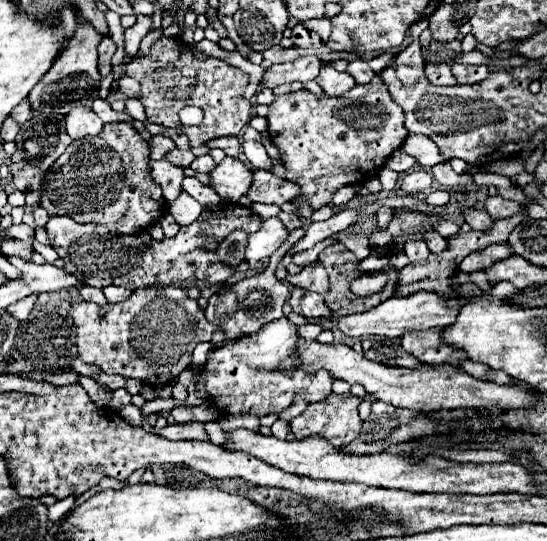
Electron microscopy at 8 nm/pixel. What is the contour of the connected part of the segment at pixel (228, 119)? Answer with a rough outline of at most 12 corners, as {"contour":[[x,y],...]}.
{"contour":[[159,38],[127,64],[149,122],[185,126],[191,146],[237,136],[251,120],[249,76]]}

